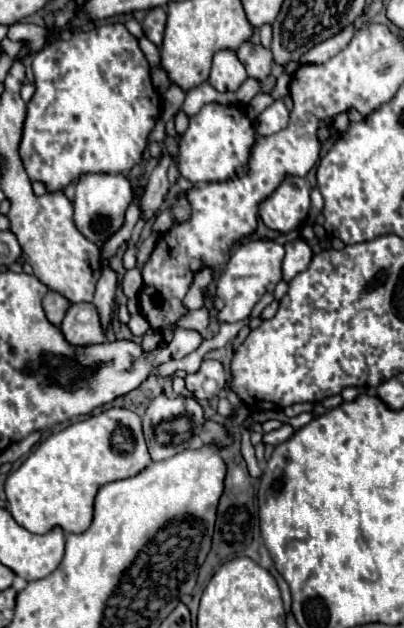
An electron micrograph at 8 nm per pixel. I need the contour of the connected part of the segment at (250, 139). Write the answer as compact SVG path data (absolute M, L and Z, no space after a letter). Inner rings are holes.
M210 103L200 109L198 115L190 119L188 131L180 137L180 175L192 183L204 181L226 181L244 171L250 151L256 143L254 121L238 107L228 107L220 103Z

